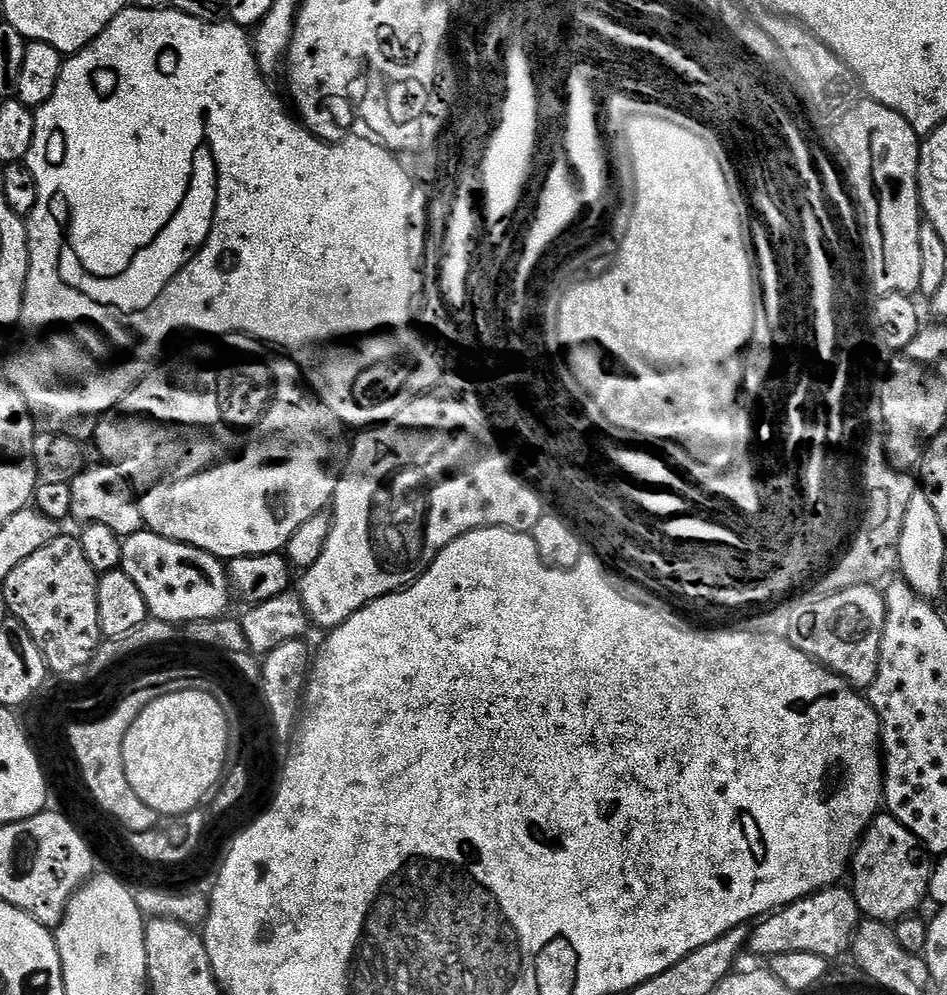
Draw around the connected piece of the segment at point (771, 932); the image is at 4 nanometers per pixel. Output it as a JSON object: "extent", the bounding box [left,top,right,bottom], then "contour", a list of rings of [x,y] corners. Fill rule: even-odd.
{"extent":[750,887,861,962],"contour":[[[847,887],[823,888],[763,917],[751,929],[750,950],[752,948],[754,955],[765,958],[778,954],[818,954],[823,960],[832,962],[835,956],[849,951],[861,919],[860,907]]]}

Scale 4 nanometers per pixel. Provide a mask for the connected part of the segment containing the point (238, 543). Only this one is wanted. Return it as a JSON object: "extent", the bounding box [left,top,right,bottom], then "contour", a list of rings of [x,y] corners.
{"extent":[95,332,342,562],"contour":[[[232,332],[228,336],[219,337],[213,344],[216,345],[214,345],[213,348],[206,349],[197,360],[184,360],[181,364],[174,365],[173,368],[157,367],[155,370],[149,372],[148,375],[144,377],[143,382],[138,386],[134,386],[134,390],[130,390],[130,394],[126,394],[126,398],[122,398],[122,402],[118,407],[113,408],[112,411],[106,413],[105,416],[99,417],[98,423],[95,425],[95,427],[97,426],[96,448],[100,451],[99,459],[103,461],[103,463],[111,464],[112,467],[117,468],[120,473],[128,479],[133,492],[136,493],[139,499],[142,518],[144,519],[144,528],[147,529],[147,531],[158,534],[162,538],[170,538],[174,542],[189,544],[198,550],[206,550],[211,556],[216,556],[218,559],[225,562],[229,560],[237,560],[243,556],[261,556],[262,554],[270,554],[271,552],[280,552],[286,545],[288,545],[290,534],[294,534],[294,530],[298,530],[298,526],[302,526],[302,522],[307,522],[309,518],[314,518],[318,513],[325,511],[325,509],[331,505],[332,495],[336,489],[336,483],[340,480],[341,465],[338,461],[341,459],[340,431],[342,431],[342,428],[336,417],[328,411],[327,406],[320,403],[315,395],[309,391],[305,381],[302,379],[302,373],[299,366],[297,366],[294,361],[289,360],[287,356],[281,354],[279,351],[273,350],[267,344],[260,343],[259,340],[255,340],[252,336],[244,336],[240,332]]]}

